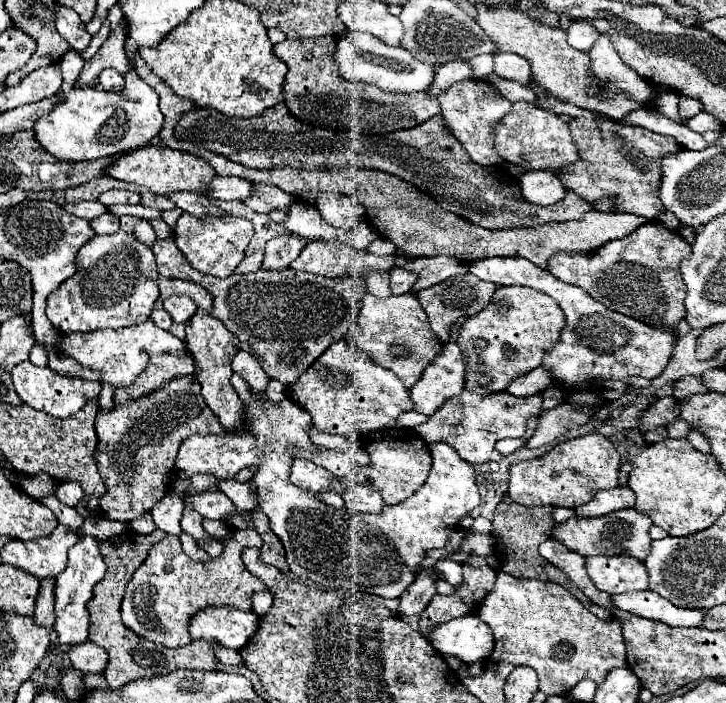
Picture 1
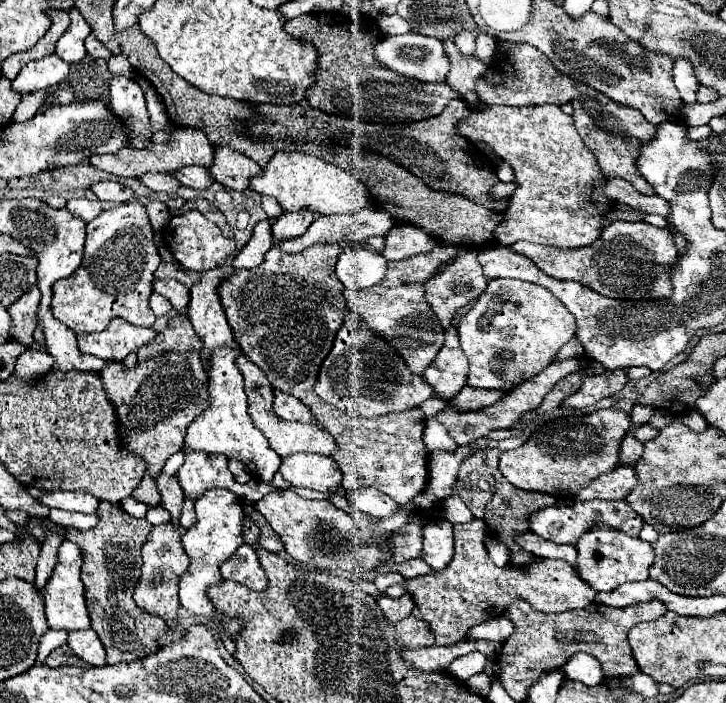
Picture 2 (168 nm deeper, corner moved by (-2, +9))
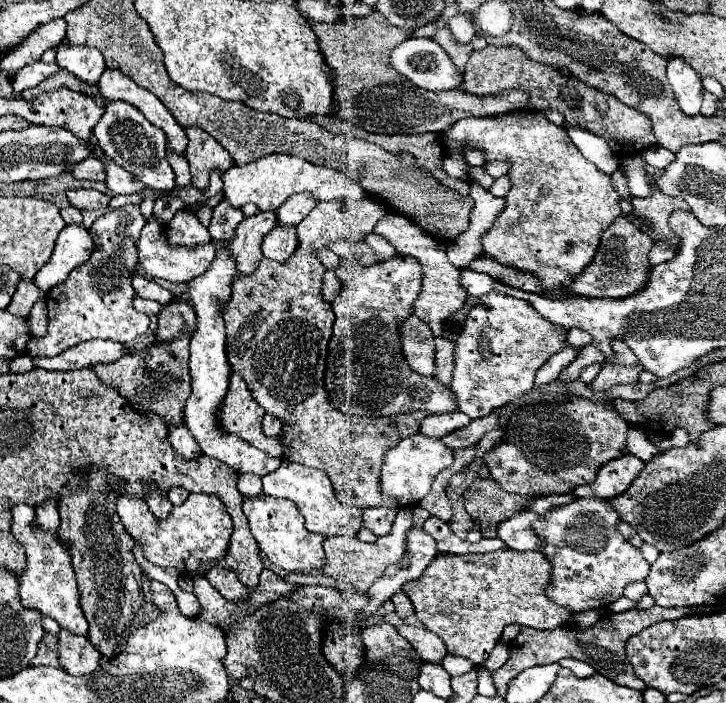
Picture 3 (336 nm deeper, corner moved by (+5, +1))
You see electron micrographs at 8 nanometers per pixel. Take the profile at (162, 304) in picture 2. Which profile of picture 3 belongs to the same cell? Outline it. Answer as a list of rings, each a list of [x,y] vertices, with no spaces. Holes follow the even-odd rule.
[[[136,297],[134,299],[134,307],[140,311],[140,313],[146,313],[146,315],[156,315],[158,311],[160,311],[160,303],[156,303],[156,301],[150,301],[150,299],[140,299],[140,297]]]

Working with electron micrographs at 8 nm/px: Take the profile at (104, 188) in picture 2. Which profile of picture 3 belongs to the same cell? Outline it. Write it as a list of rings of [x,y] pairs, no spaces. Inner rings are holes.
[[[78,189],[78,191],[68,191],[66,193],[68,201],[72,207],[84,211],[84,209],[104,209],[108,207],[108,201],[110,201],[110,195],[104,195],[100,191],[94,191],[94,189]]]

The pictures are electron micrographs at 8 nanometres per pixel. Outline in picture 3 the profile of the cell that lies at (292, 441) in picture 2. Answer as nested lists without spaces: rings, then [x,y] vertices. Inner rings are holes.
[[[238,373],[230,375],[228,393],[220,405],[218,423],[222,431],[236,435],[250,445],[264,449],[270,457],[284,457],[284,447],[278,443],[278,437],[266,437],[262,433],[262,417],[264,409],[254,401],[248,387],[244,385],[244,379]]]

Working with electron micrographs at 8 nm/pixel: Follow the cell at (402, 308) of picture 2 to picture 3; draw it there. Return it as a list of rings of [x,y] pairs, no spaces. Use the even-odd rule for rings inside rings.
[[[412,315],[400,325],[400,335],[402,335],[404,355],[412,371],[432,377],[436,373],[434,335],[428,329],[428,325],[420,321],[416,315]]]

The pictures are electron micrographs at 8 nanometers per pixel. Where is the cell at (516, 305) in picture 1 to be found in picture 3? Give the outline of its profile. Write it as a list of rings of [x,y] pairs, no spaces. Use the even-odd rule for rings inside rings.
[[[488,293],[480,297],[480,305],[476,305],[464,323],[464,329],[456,341],[456,367],[452,375],[450,389],[456,395],[458,409],[466,413],[470,419],[480,419],[492,413],[496,407],[502,407],[508,401],[518,399],[524,393],[532,391],[536,371],[552,357],[558,349],[566,345],[566,333],[556,329],[544,317],[540,317],[526,301],[506,297],[502,293]]]

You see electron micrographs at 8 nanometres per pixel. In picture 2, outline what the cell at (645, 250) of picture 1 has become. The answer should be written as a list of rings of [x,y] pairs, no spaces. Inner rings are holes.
[[[615,221],[601,231],[597,241],[579,249],[551,249],[527,241],[519,241],[511,249],[527,255],[541,271],[555,279],[579,281],[611,299],[669,299],[673,293],[671,265],[677,259],[673,235],[669,229],[653,227],[645,221]]]

